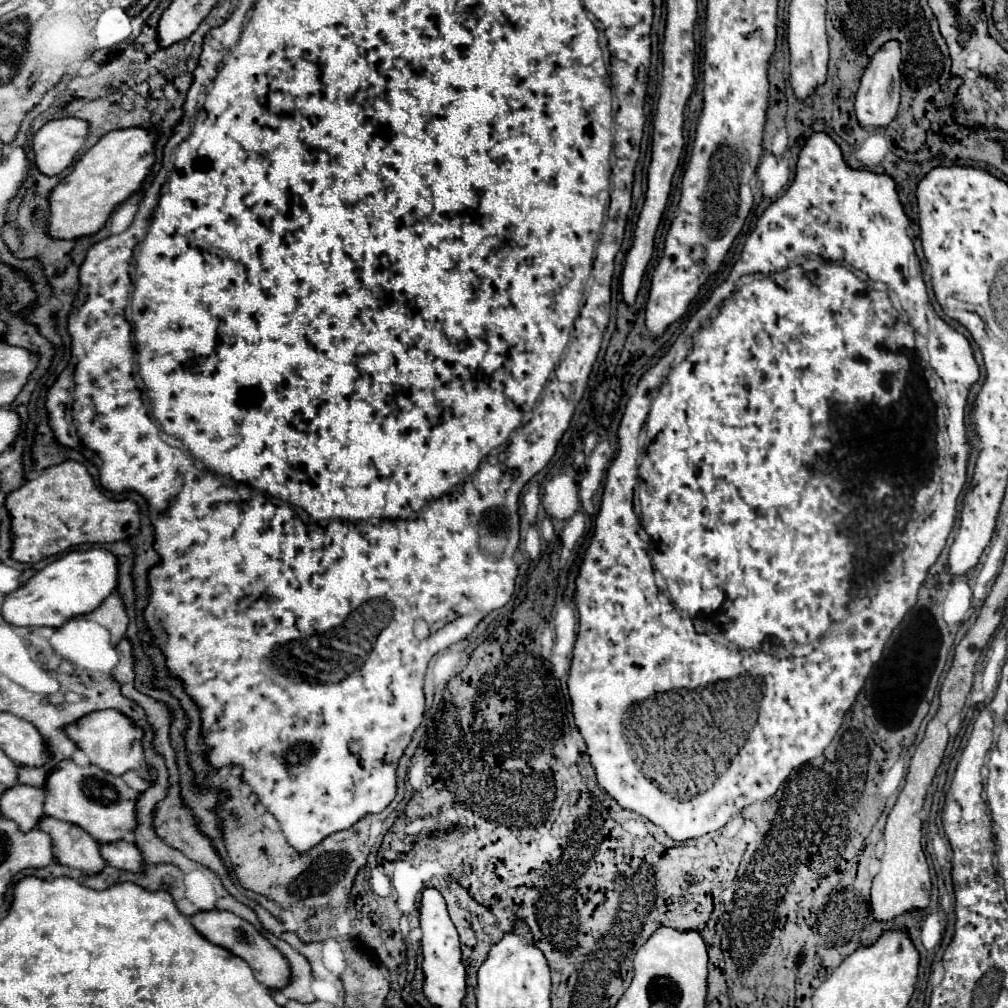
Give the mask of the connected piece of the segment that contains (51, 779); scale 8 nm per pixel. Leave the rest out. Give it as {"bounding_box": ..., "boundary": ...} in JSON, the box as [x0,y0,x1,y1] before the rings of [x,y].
{"bounding_box":[44,760,140,844],"boundary":[[[62,760],[46,780],[48,800],[44,812],[48,816],[72,822],[84,828],[96,842],[110,844],[122,840],[128,832],[134,832],[136,822],[136,802],[140,792],[132,790],[120,776],[112,776],[98,766],[76,766],[72,760]]]}

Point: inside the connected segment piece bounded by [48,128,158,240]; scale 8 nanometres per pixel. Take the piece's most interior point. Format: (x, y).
(114, 168)

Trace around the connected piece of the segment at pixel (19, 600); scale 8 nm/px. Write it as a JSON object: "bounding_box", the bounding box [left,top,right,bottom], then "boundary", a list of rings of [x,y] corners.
{"bounding_box":[2,548,118,628],"boundary":[[[106,548],[74,550],[36,572],[20,592],[6,596],[2,616],[14,626],[60,628],[74,616],[94,612],[118,588],[118,558]]]}

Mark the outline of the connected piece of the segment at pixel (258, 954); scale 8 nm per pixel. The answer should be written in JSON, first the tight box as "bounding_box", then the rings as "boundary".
{"bounding_box":[190,910,292,990],"boundary":[[[210,910],[210,912],[200,912],[196,916],[190,918],[194,928],[212,944],[218,944],[222,948],[228,948],[232,954],[240,956],[242,960],[246,960],[250,964],[250,968],[254,970],[254,976],[260,984],[276,990],[276,988],[284,988],[290,984],[292,978],[292,970],[290,970],[290,962],[288,958],[276,948],[272,946],[256,926],[252,926],[250,922],[246,922],[244,918],[226,912],[226,910]]]}

